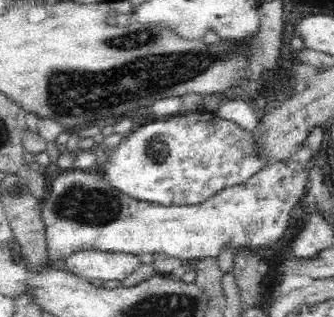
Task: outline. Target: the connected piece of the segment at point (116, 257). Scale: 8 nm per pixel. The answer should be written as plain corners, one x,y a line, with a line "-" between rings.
77,251
60,263
69,273
88,281
122,281
142,264
135,254
106,251

